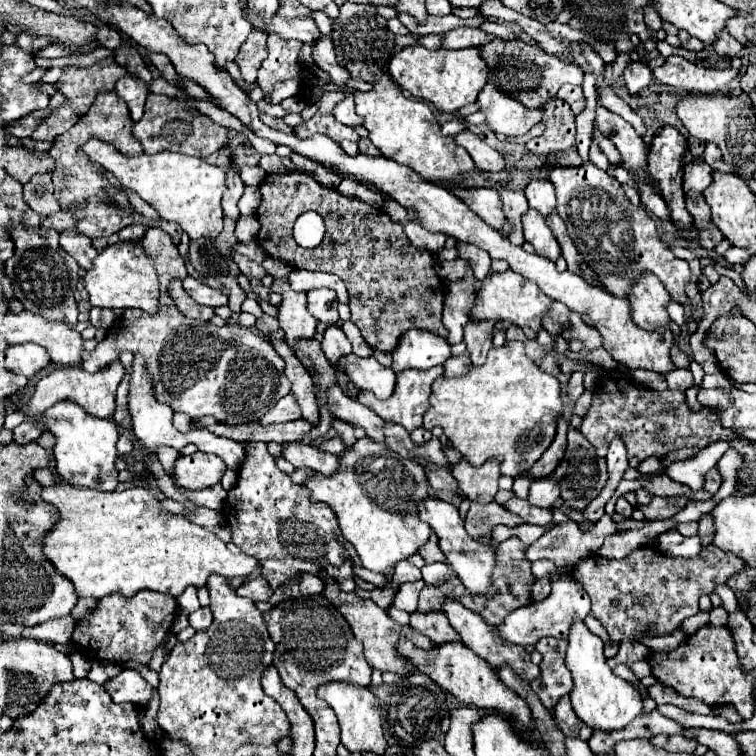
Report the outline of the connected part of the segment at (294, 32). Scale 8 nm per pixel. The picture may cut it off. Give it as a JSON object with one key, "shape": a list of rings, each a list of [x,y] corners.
{"shape":[[[275,17],[271,21],[271,27],[267,27],[267,33],[279,33],[283,39],[299,39],[307,45],[313,45],[313,41],[317,41],[321,37],[321,31],[317,29],[315,21],[311,17],[297,17],[293,19],[285,19],[283,17]]]}

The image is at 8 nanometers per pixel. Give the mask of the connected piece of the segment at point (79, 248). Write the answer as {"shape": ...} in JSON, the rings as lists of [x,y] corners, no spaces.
{"shape":[[[61,233],[61,247],[79,263],[81,269],[91,271],[93,269],[93,259],[97,255],[97,249],[91,245],[91,239],[85,235],[75,233]]]}

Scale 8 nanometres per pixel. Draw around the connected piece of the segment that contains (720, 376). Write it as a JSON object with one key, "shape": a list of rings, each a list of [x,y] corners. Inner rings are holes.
{"shape":[[[717,371],[717,373],[713,373],[713,375],[705,375],[705,379],[703,379],[703,383],[701,383],[701,389],[707,389],[707,387],[711,387],[711,385],[715,385],[715,387],[719,387],[719,389],[727,389],[727,391],[735,389],[735,385],[729,381],[729,377],[727,377],[723,371]]]}

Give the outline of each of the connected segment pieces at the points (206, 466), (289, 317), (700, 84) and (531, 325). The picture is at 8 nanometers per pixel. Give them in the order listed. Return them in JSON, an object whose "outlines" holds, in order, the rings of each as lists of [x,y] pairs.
{"outlines":[[[[197,451],[175,461],[175,479],[185,489],[203,489],[221,481],[227,465],[221,457]]],[[[275,279],[271,289],[281,293],[283,297],[279,305],[279,325],[285,331],[287,345],[295,349],[299,339],[313,339],[319,321],[315,321],[315,317],[309,315],[305,293],[293,291],[287,279]]],[[[671,55],[665,59],[665,63],[657,69],[653,69],[653,77],[659,83],[677,87],[681,91],[695,91],[703,95],[713,95],[725,85],[729,85],[739,75],[739,69],[735,67],[723,67],[723,69],[705,69],[697,63],[691,63],[683,59],[681,55]]],[[[507,269],[503,273],[491,273],[483,279],[483,287],[477,293],[475,307],[471,309],[471,319],[477,321],[511,321],[513,325],[521,327],[527,335],[527,339],[535,339],[541,329],[541,317],[551,307],[553,299],[547,297],[535,283],[527,281],[519,273]]]]}

